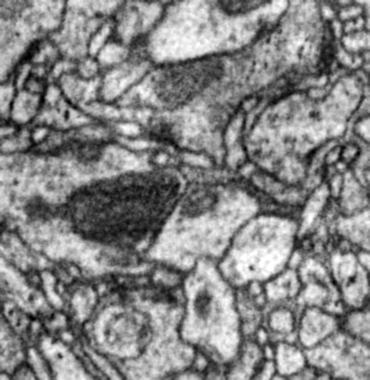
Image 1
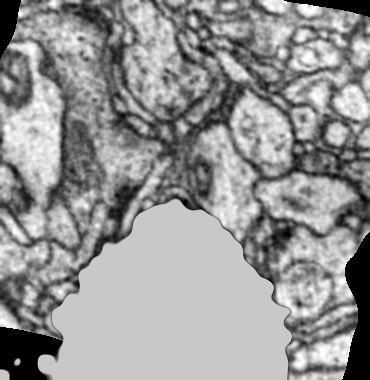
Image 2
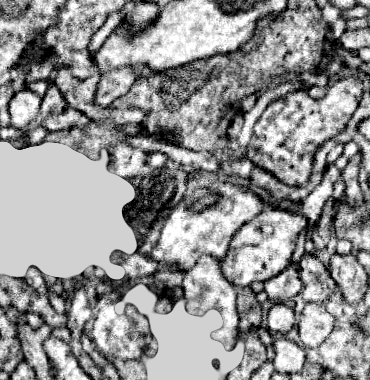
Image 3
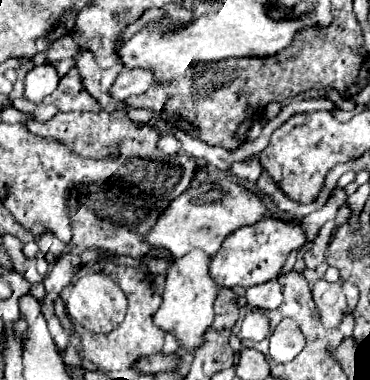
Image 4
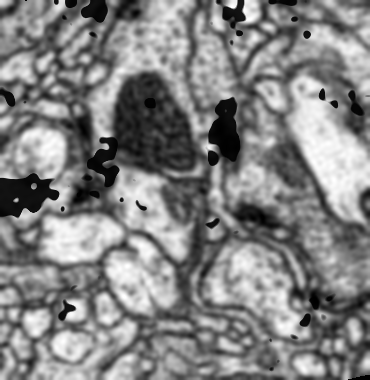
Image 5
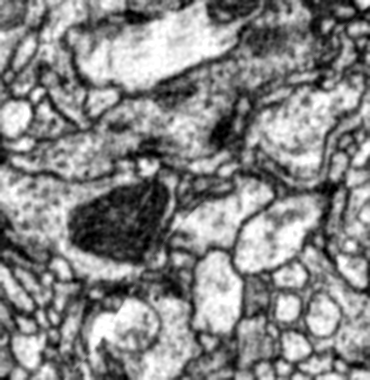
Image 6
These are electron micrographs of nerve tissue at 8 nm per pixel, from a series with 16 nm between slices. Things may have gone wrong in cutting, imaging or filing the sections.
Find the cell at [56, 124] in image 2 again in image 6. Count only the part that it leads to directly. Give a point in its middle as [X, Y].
[137, 58]

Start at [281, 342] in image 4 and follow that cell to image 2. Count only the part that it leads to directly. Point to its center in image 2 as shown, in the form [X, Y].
[349, 101]

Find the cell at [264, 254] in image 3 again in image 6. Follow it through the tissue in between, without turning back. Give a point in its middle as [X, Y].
[275, 238]

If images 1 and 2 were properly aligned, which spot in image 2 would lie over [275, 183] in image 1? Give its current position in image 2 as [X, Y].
[203, 102]

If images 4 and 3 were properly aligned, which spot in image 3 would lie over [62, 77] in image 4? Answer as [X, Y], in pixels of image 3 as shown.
[43, 98]

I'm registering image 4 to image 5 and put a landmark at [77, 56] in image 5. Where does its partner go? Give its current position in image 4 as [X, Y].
[27, 255]

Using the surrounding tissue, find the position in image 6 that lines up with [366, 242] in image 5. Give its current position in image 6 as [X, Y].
[261, 23]

